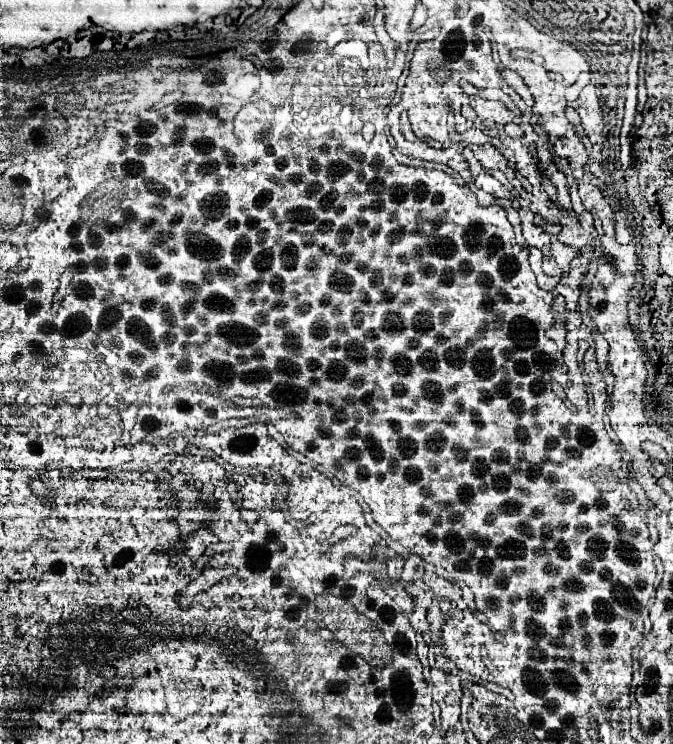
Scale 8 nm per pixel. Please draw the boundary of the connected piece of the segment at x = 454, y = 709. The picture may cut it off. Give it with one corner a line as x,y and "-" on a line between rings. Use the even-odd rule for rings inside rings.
440,702
440,708
444,708
444,728
458,728
458,724
464,728
464,722
458,722
460,710
464,712
462,702

